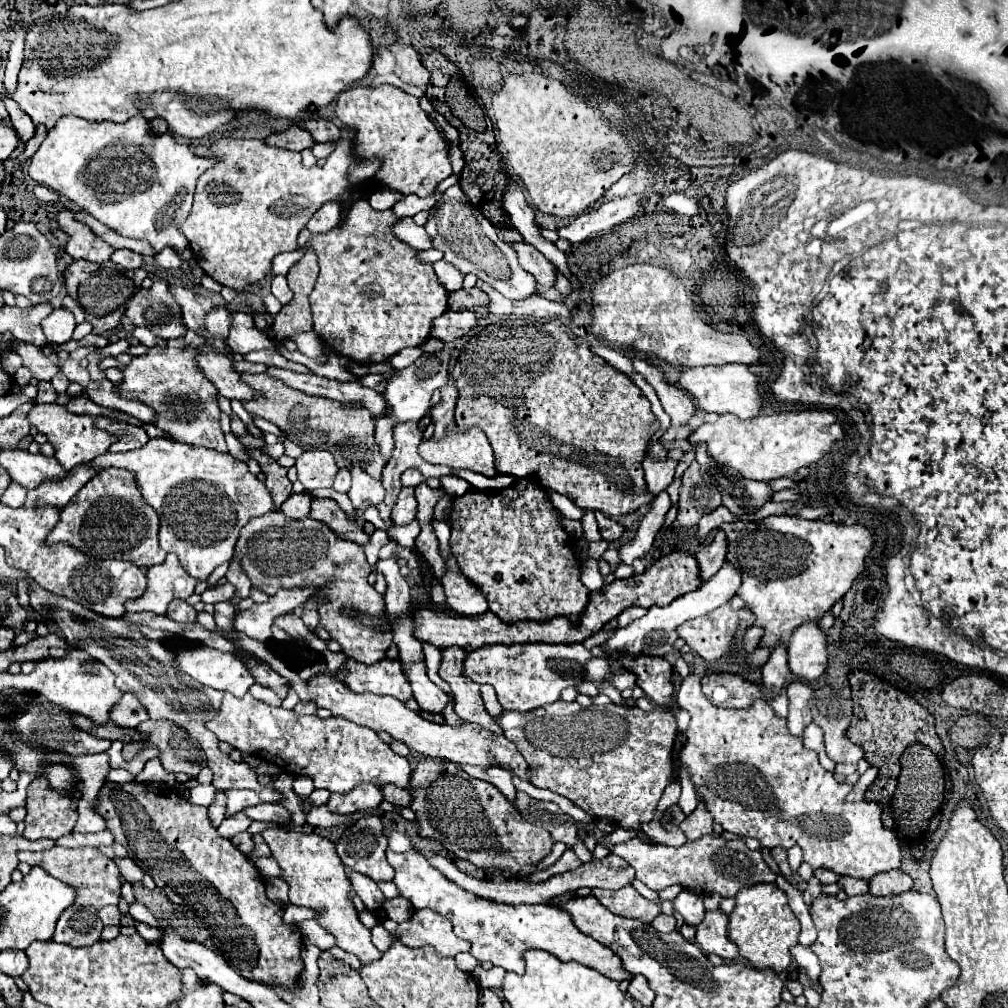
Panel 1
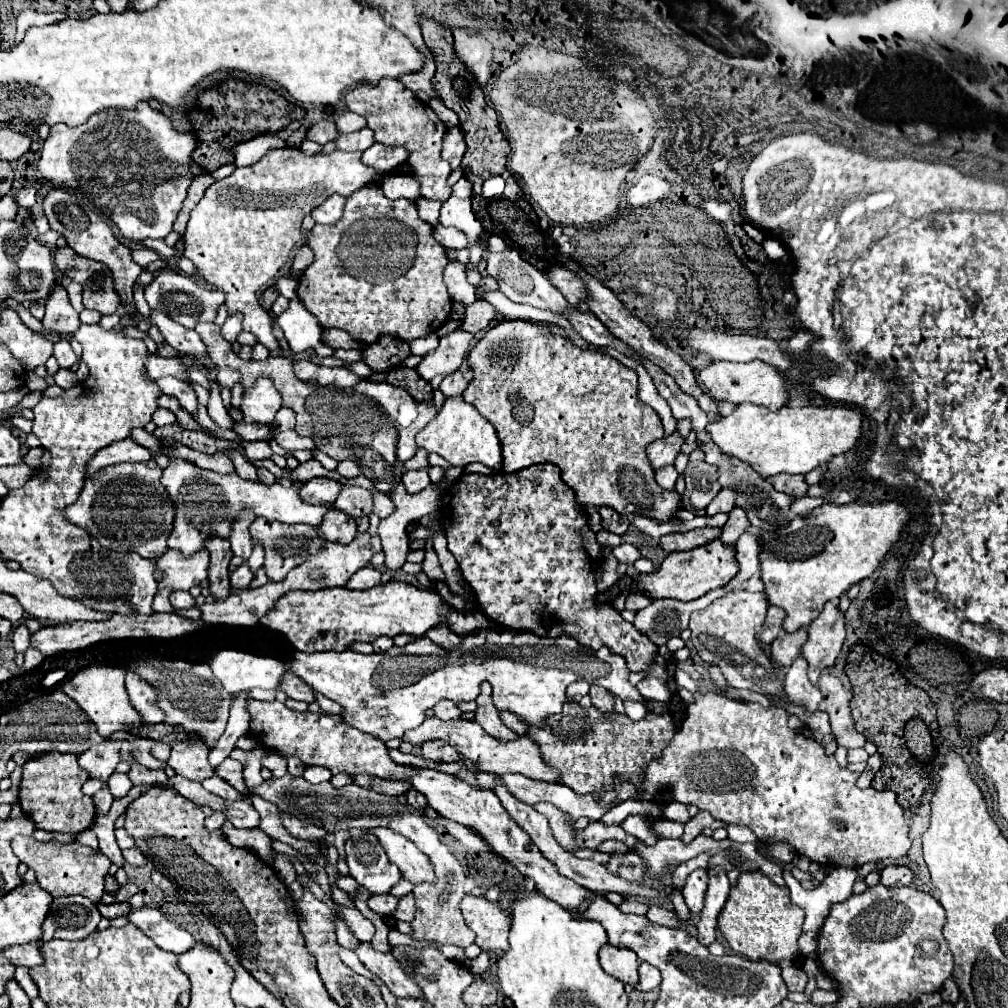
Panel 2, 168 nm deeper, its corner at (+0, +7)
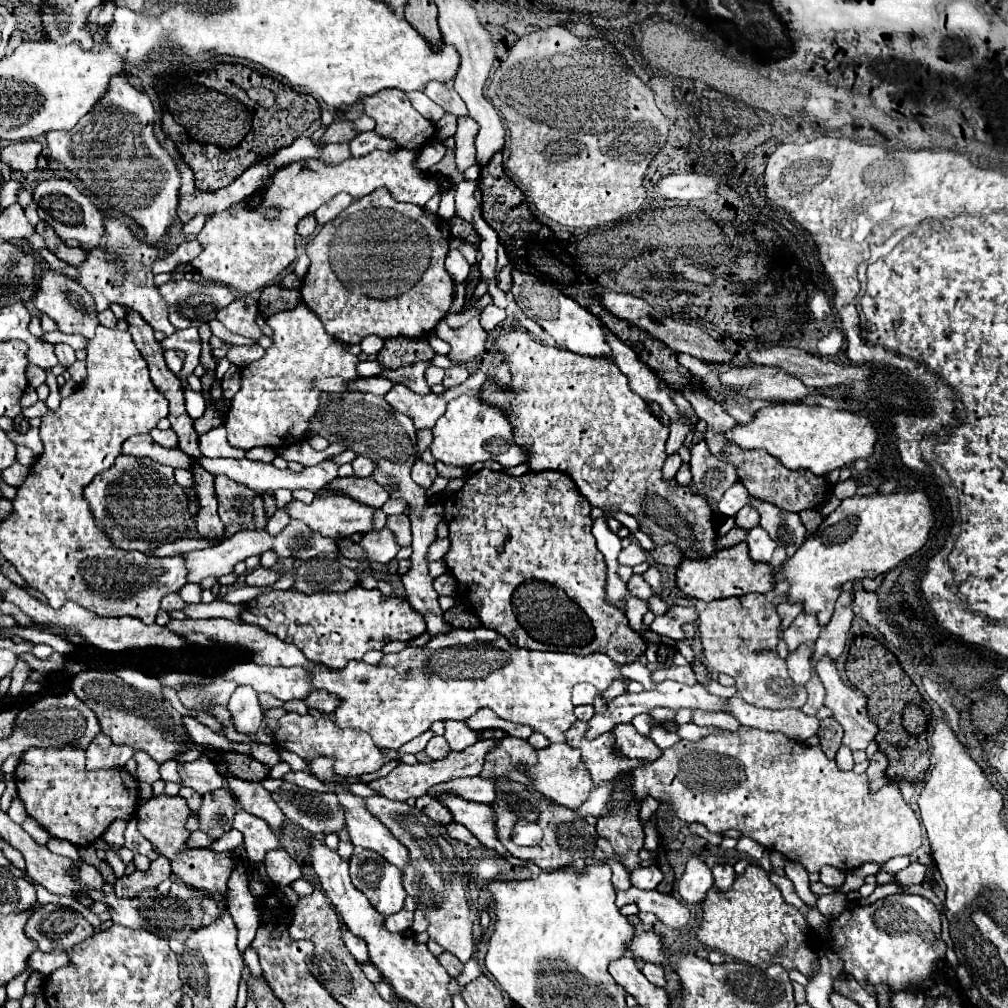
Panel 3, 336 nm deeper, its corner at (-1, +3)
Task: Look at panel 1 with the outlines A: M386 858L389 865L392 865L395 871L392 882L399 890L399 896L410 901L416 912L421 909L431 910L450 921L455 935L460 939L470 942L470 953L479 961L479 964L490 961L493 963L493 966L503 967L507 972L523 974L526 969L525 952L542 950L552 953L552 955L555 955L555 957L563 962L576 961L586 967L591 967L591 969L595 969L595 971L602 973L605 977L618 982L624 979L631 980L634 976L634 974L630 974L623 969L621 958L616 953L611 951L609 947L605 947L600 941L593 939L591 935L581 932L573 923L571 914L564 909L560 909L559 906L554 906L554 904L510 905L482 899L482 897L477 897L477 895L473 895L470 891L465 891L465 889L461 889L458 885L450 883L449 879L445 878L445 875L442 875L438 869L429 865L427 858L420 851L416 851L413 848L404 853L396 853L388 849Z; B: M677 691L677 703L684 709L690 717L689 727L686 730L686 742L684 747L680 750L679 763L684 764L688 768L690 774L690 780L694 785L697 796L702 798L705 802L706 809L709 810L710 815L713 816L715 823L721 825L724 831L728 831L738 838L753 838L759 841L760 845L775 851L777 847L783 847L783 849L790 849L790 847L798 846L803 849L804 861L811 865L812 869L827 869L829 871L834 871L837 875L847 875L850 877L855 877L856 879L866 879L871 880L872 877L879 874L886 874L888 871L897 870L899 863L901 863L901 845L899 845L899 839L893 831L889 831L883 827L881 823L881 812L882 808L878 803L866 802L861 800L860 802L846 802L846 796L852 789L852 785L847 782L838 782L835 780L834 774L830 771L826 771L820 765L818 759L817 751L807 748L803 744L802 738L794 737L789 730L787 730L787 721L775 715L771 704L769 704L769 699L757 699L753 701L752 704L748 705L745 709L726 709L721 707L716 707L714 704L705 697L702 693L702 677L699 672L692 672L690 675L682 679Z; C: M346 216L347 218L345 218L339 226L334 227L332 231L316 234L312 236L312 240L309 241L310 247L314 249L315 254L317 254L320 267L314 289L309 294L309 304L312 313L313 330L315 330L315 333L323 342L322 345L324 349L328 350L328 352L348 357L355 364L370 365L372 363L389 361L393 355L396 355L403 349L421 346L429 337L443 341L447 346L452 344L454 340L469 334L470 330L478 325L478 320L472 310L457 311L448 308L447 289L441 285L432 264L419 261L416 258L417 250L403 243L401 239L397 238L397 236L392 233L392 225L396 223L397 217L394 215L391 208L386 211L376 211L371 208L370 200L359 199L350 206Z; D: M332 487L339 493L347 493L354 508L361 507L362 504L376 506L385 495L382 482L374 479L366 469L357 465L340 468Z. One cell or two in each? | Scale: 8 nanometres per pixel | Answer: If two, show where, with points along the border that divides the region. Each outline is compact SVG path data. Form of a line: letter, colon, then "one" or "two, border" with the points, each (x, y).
A: one
B: one
C: two, border (447, 307), (432, 321), (429, 331), (430, 336)
D: two, border (347, 468), (351, 479), (348, 492)

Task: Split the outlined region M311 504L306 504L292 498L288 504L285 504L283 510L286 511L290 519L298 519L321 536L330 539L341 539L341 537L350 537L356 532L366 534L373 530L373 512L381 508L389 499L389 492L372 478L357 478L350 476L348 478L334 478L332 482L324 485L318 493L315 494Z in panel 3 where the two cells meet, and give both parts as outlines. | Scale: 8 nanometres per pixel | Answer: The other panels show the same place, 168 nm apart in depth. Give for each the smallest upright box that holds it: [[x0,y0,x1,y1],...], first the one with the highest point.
[[315,477,389,509],[283,493,375,539]]

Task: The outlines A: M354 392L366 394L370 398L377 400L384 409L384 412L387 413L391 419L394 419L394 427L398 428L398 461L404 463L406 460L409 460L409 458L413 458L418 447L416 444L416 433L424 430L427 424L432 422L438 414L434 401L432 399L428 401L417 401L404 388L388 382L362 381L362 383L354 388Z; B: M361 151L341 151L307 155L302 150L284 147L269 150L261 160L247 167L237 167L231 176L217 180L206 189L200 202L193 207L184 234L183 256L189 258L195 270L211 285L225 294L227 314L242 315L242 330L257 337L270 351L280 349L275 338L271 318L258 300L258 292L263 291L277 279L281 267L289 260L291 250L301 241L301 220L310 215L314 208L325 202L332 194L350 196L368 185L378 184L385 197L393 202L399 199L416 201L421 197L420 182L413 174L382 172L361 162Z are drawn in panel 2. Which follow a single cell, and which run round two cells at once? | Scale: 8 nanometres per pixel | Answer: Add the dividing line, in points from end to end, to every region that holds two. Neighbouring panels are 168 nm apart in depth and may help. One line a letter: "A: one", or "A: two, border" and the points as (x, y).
A: one
B: one

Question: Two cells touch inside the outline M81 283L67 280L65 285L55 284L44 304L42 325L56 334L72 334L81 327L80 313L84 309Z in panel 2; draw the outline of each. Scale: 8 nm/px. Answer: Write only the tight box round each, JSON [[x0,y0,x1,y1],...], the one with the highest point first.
[[65,280,84,313],[42,284,81,334]]

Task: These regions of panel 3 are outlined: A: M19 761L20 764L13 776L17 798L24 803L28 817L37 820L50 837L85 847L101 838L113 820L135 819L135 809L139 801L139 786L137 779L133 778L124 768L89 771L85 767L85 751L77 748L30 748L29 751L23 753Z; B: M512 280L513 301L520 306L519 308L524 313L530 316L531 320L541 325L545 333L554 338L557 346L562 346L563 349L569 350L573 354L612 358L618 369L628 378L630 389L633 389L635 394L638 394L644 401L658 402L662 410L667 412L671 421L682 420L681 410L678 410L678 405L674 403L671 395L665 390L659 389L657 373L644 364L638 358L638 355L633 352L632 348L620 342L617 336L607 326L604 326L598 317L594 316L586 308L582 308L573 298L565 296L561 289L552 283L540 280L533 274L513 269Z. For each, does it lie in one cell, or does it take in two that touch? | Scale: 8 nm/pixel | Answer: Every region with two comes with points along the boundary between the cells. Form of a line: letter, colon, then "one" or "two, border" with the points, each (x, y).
A: one
B: two, border (602, 324), (600, 326), (604, 332), (604, 340), (610, 347), (612, 357)

